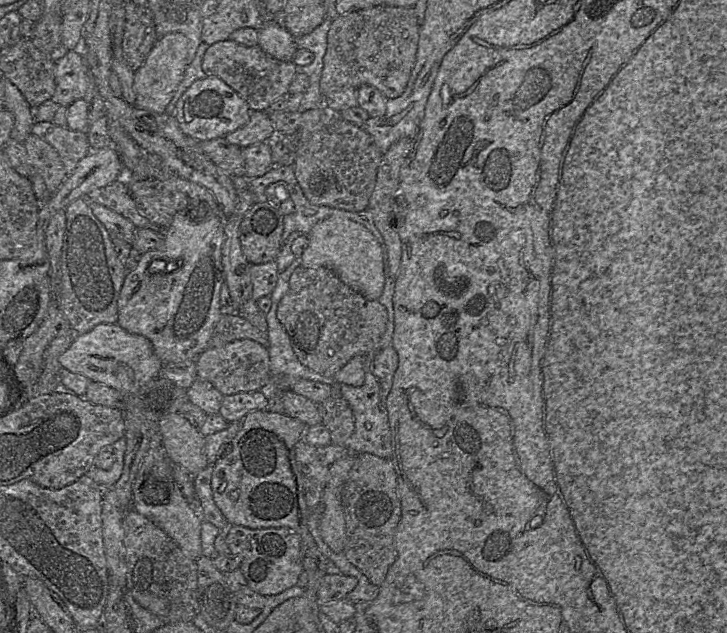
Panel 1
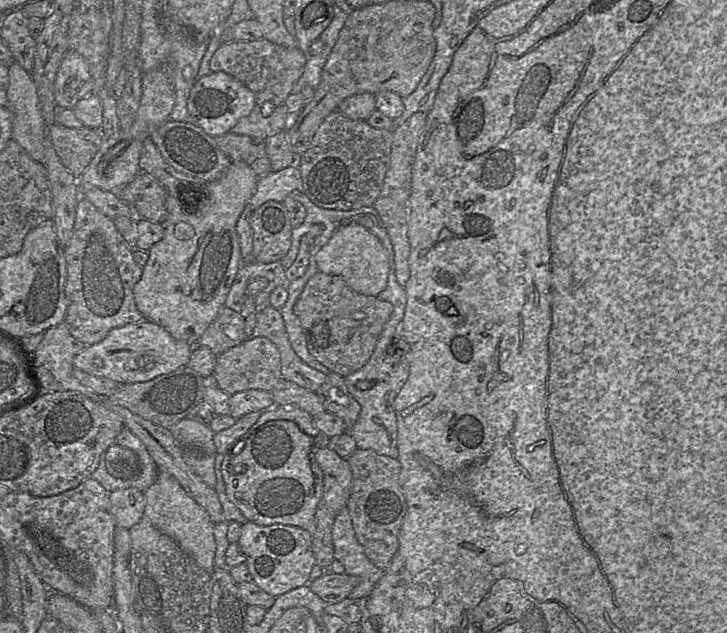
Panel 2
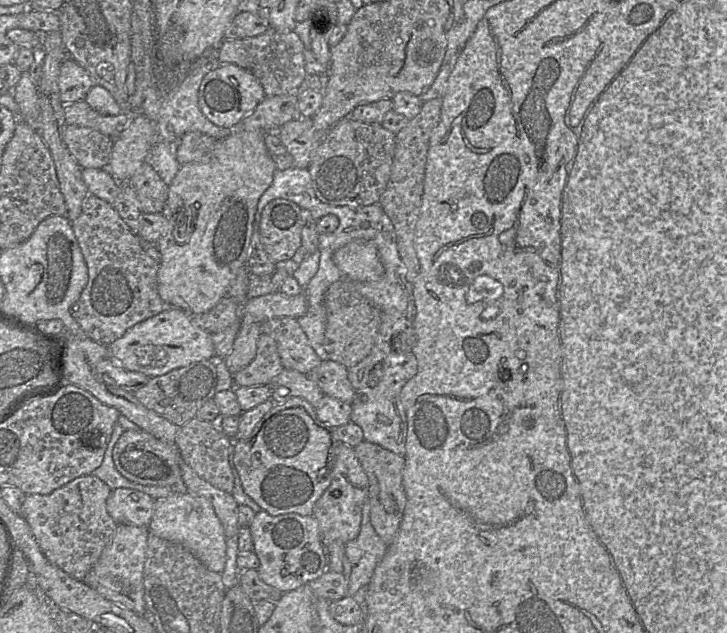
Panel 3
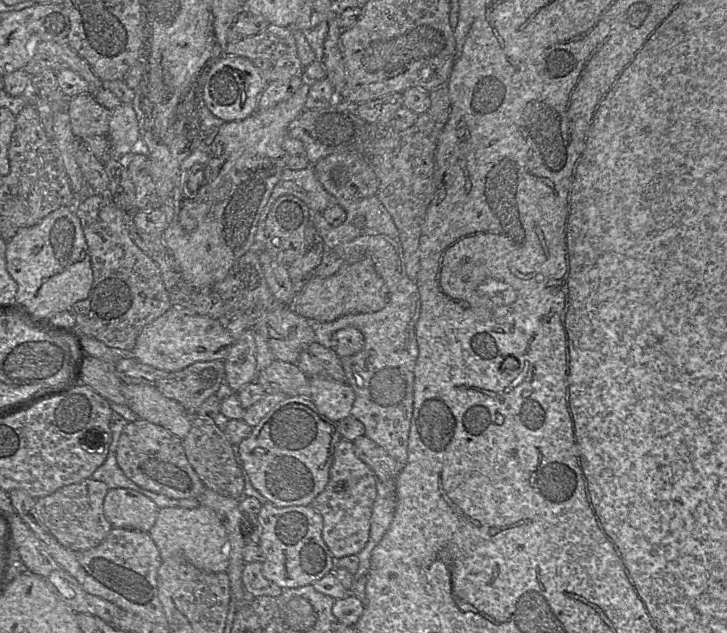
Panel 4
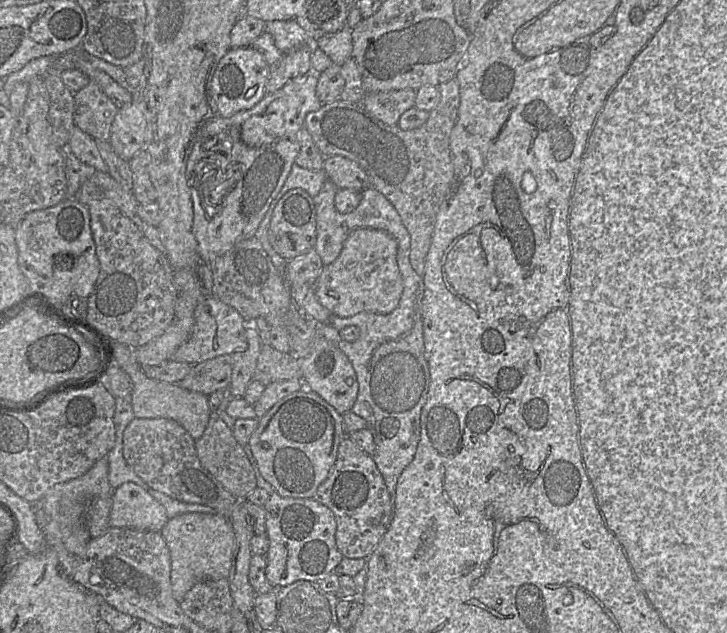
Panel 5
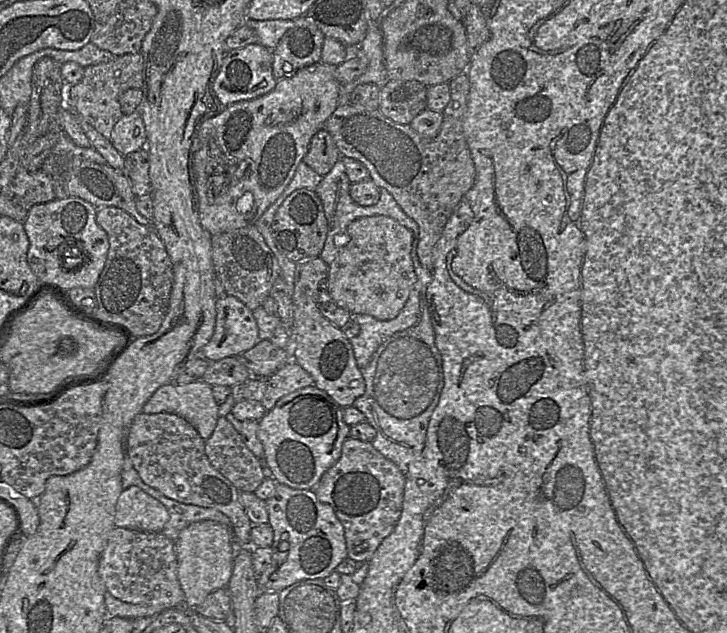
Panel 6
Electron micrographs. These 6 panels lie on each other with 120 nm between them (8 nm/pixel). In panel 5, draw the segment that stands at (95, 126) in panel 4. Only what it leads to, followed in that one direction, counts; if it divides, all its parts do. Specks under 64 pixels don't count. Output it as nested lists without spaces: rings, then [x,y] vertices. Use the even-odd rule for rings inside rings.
[[[91,80],[73,97],[74,125],[95,140],[109,141],[110,128],[119,108]]]

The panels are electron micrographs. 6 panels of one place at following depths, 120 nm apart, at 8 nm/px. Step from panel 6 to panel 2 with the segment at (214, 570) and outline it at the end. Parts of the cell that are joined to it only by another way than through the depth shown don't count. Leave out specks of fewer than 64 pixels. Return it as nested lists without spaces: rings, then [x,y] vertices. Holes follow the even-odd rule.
[[[159,471],[154,483],[144,492],[146,517],[160,532],[172,538],[200,567],[211,574],[215,567],[216,543],[214,523],[208,513],[197,504],[170,474]]]

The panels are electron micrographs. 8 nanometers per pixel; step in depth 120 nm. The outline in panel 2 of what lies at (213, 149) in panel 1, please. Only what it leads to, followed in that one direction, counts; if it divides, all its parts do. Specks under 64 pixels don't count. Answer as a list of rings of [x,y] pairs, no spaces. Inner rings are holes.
[[[229,131],[215,137],[215,140],[217,146],[232,162],[246,163],[258,176],[271,172],[265,139],[252,138]]]

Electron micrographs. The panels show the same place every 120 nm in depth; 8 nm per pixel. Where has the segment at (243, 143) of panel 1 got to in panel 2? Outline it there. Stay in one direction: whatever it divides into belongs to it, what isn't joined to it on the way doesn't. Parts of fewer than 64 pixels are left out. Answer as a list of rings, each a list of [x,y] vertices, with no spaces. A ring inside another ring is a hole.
[[[266,102],[262,106],[255,106],[252,112],[241,118],[230,130],[234,134],[247,135],[252,138],[267,139],[287,129],[291,116],[284,104],[273,106]]]

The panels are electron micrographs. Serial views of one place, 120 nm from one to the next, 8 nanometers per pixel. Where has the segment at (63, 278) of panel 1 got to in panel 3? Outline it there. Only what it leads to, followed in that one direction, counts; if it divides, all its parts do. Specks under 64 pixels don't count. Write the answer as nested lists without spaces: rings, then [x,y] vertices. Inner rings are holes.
[[[89,194],[72,227],[89,279],[70,311],[88,338],[108,346],[129,328],[167,309],[158,293],[159,262],[146,254],[142,239],[131,232],[112,204]]]

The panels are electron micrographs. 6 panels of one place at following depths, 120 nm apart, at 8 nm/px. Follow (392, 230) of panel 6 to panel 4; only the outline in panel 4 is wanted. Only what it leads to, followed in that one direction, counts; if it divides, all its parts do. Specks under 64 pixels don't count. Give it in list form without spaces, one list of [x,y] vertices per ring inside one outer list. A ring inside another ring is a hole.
[[[363,257],[344,264],[331,276],[309,276],[302,290],[285,305],[309,321],[331,322],[348,314],[377,312],[383,309],[387,302],[388,289],[383,279],[376,272],[371,258]]]

